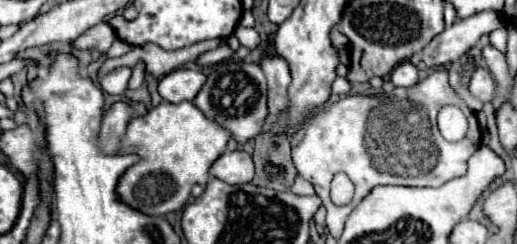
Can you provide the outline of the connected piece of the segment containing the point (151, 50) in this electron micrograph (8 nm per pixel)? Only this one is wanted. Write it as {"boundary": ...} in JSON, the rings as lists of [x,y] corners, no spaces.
{"boundary":[[[210,39],[210,41],[200,41],[200,43],[194,43],[194,45],[176,49],[176,51],[166,51],[154,43],[146,43],[142,47],[134,47],[122,59],[108,59],[112,63],[104,63],[100,69],[100,75],[102,75],[102,71],[108,71],[108,67],[116,69],[122,65],[122,67],[134,69],[142,61],[146,67],[146,73],[150,73],[154,77],[164,77],[170,71],[178,69],[180,65],[196,61],[202,53],[206,53],[218,45],[220,45],[220,39]]]}

